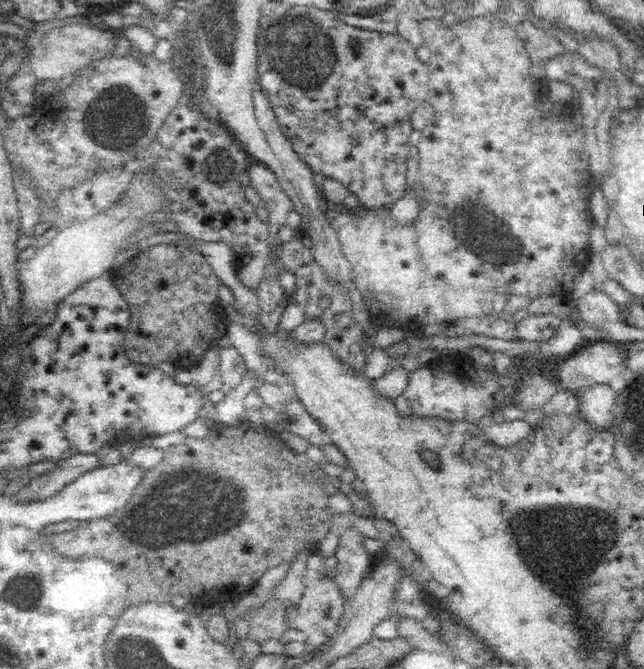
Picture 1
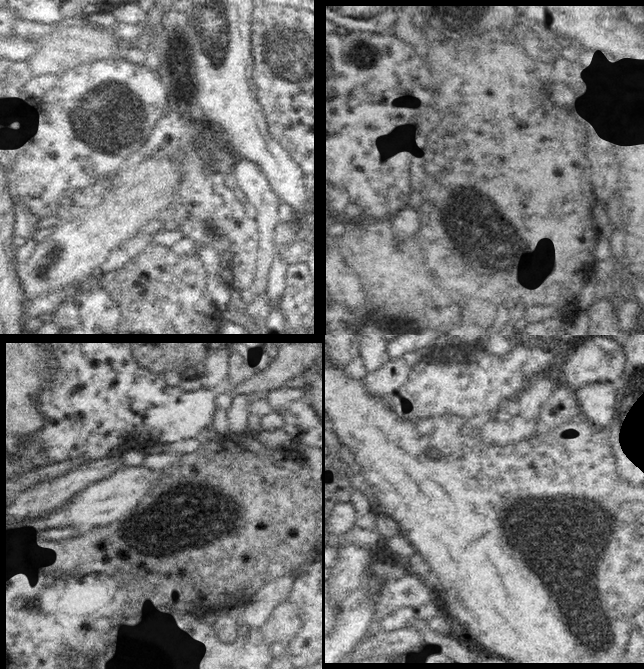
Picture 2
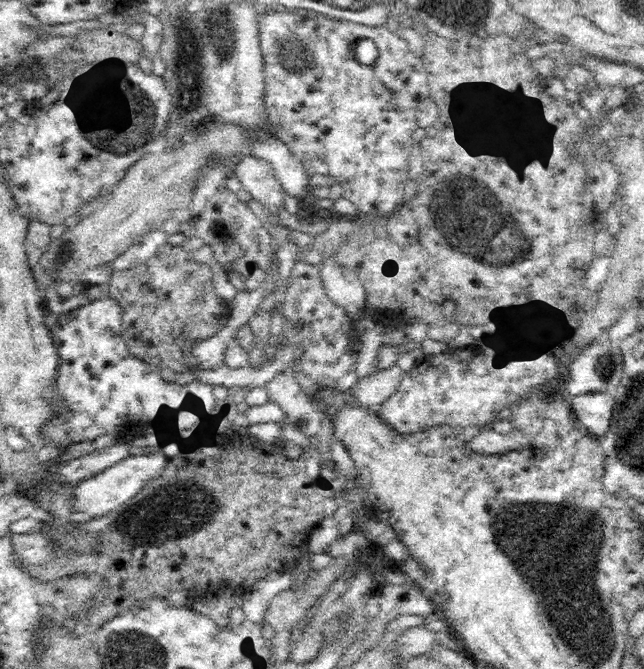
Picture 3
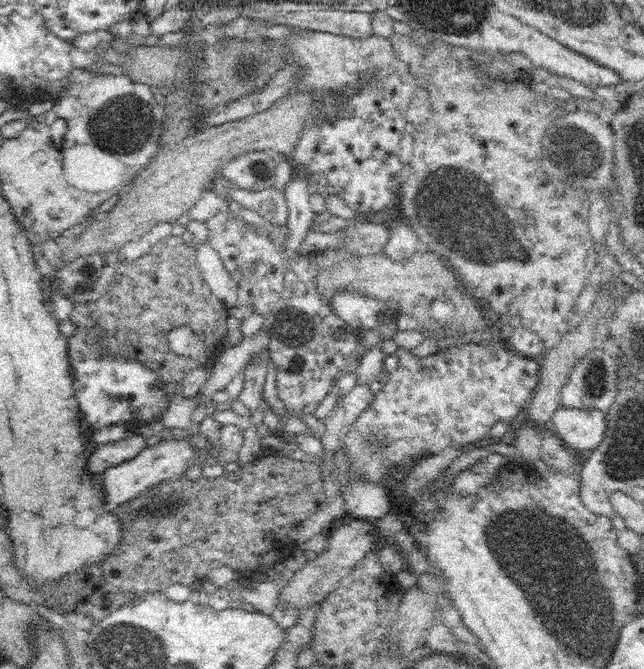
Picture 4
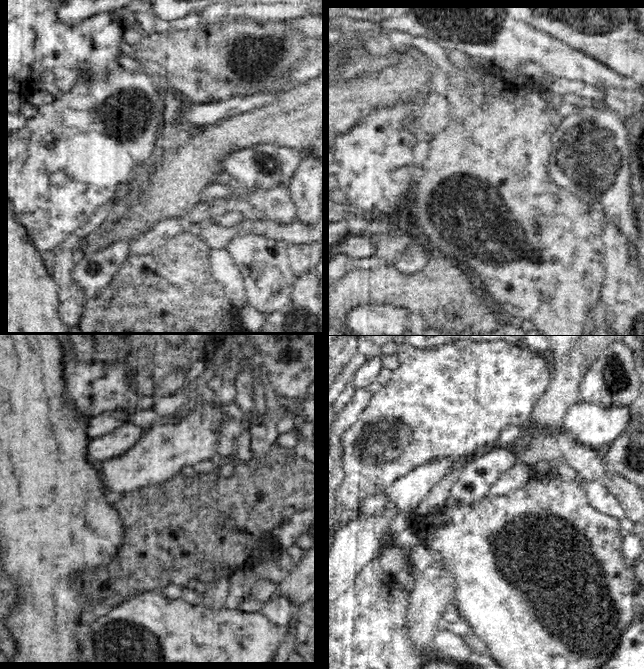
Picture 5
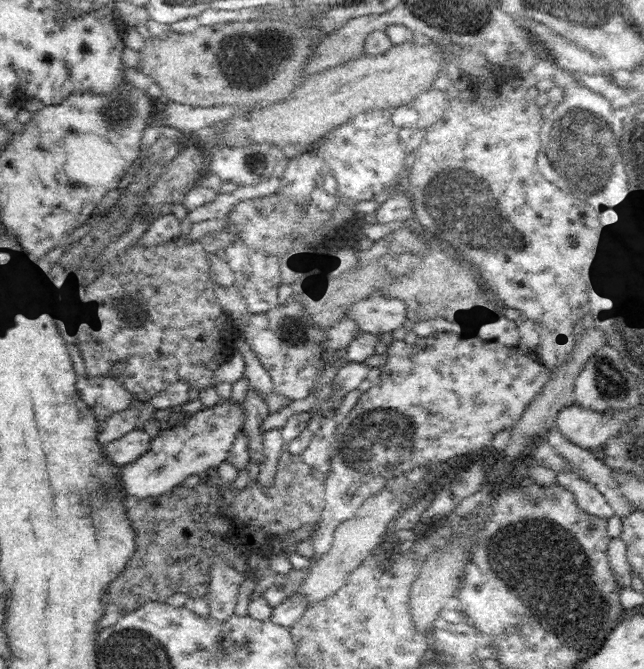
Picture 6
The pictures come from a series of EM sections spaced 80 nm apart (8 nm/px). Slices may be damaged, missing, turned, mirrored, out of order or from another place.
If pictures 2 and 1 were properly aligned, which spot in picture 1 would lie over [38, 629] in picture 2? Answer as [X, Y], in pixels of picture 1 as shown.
[32, 621]

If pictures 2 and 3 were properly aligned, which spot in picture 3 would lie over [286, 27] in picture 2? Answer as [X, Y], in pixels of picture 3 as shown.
[294, 28]

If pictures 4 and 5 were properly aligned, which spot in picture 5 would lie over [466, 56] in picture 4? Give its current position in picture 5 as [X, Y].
[483, 65]

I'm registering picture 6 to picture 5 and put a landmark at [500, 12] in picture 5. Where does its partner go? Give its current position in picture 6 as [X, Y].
[493, 5]

